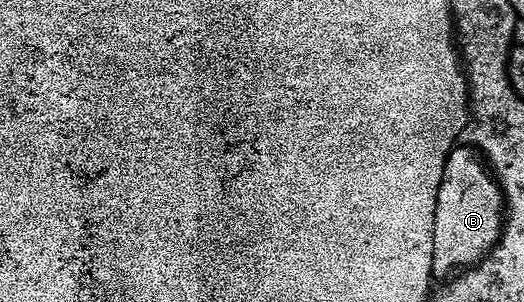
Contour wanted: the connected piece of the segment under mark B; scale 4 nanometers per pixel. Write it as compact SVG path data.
M456 145L447 157L434 212L432 273L444 278L478 265L498 242L505 221L505 203L499 182L480 151L463 145Z

